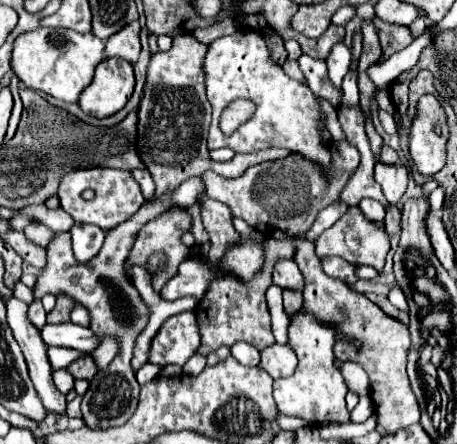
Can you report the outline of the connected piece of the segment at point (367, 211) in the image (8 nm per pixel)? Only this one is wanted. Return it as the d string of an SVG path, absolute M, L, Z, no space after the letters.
M362 199L359 203L359 207L367 219L372 221L384 221L386 212L378 201L374 199Z

